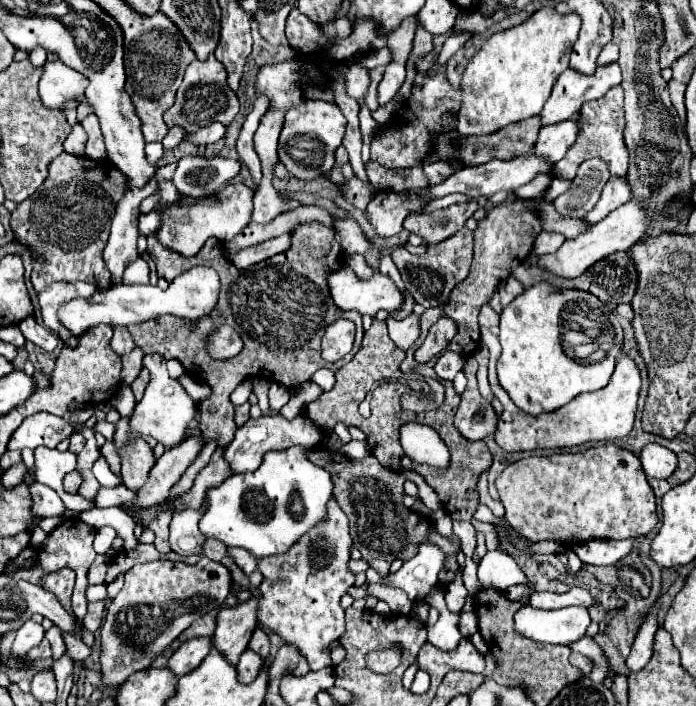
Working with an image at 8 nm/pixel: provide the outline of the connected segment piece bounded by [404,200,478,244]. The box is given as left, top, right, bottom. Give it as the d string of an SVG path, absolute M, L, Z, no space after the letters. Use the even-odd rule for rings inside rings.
M472 200L468 204L454 204L426 214L418 216L414 214L406 218L404 228L416 236L422 236L428 244L438 244L454 236L476 210L478 210L478 200Z

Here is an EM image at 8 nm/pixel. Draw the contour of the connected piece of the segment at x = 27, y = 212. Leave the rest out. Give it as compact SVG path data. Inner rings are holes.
M60 154L56 156L56 160L52 160L52 166L48 166L48 178L44 180L44 184L28 200L20 202L10 218L10 228L14 232L14 238L32 252L30 280L36 292L44 290L46 284L58 282L58 280L64 280L64 282L82 280L82 282L94 284L98 290L106 290L112 284L102 252L104 244L108 242L108 232L110 232L110 222L114 216L116 202L124 196L124 190L126 190L124 174L108 160L94 162L72 154Z

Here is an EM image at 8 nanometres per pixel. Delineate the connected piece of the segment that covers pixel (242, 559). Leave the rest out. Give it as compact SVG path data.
M228 548L228 552L246 576L250 576L256 570L256 558L250 552L246 552L242 548Z

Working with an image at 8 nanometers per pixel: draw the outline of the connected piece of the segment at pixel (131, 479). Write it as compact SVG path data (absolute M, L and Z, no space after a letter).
M134 438L120 450L120 476L126 488L138 490L148 480L148 472L156 458L152 448L142 440Z

